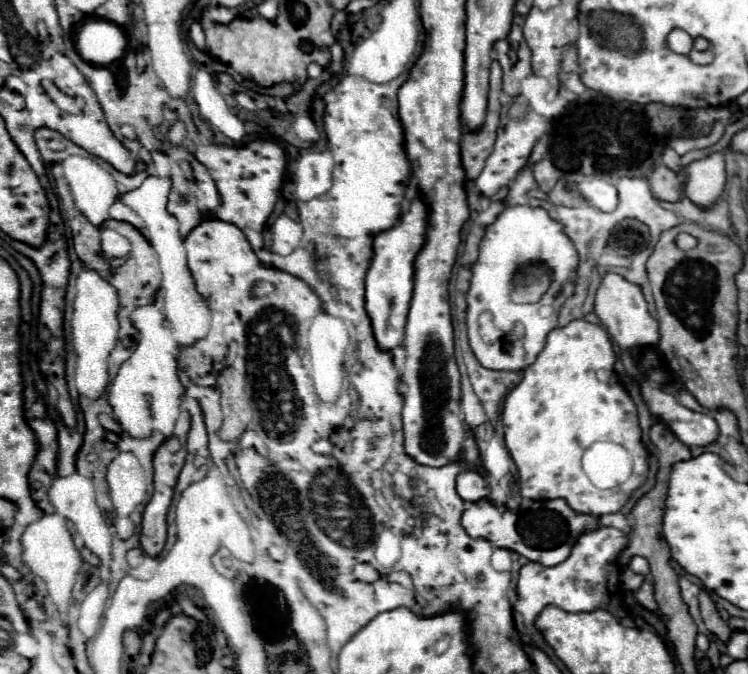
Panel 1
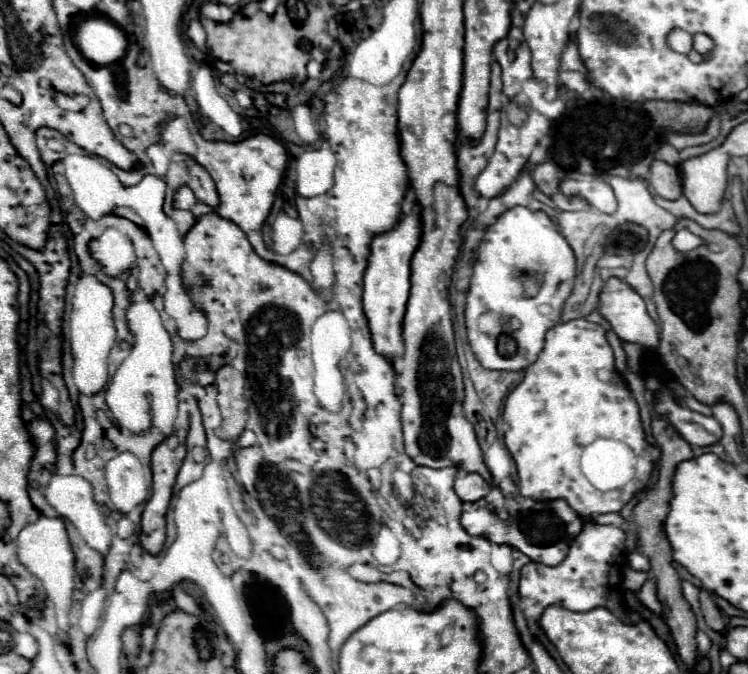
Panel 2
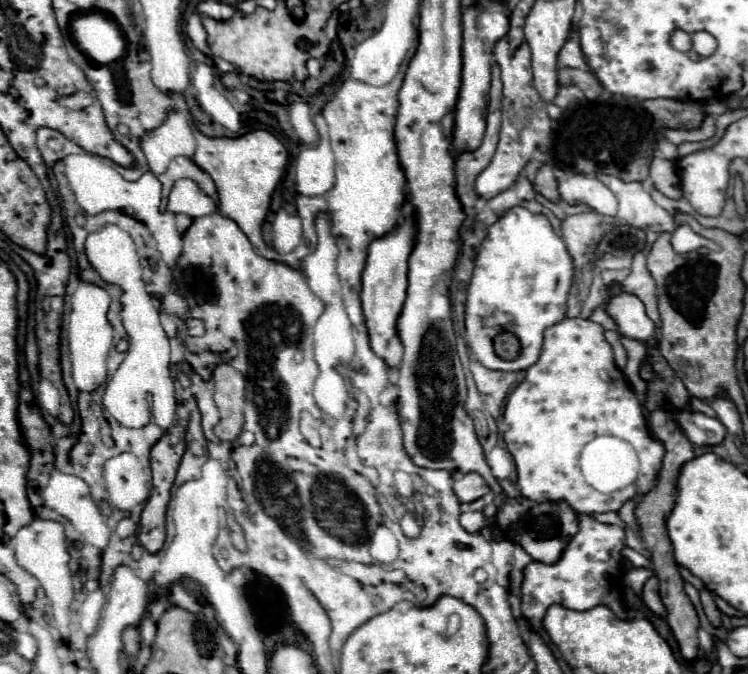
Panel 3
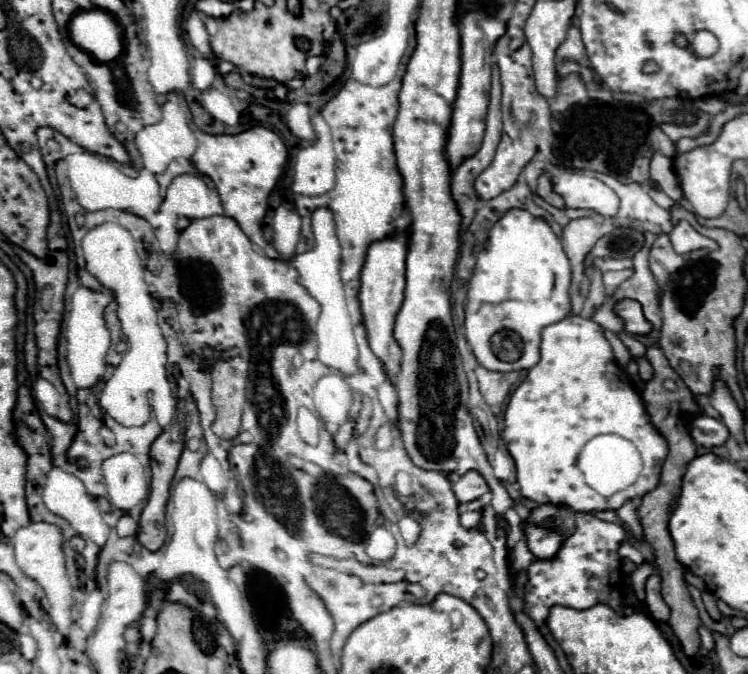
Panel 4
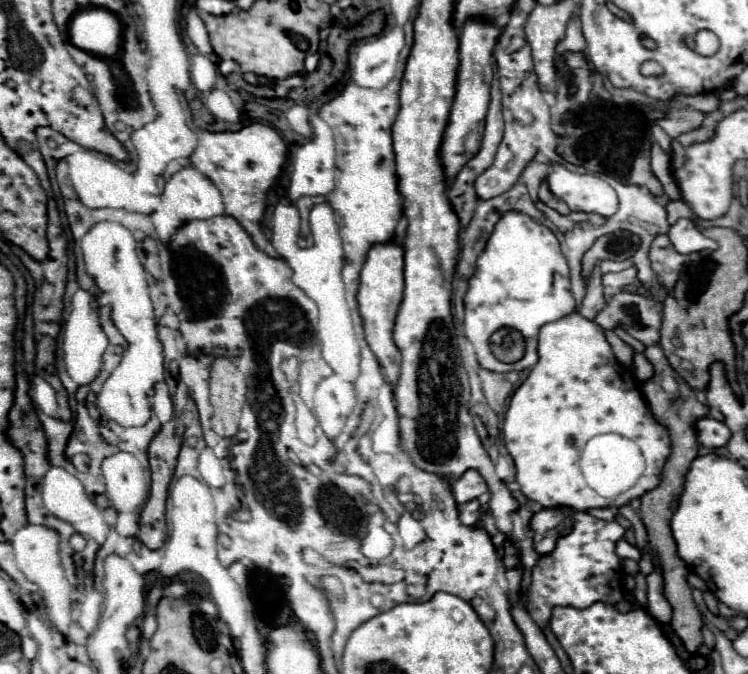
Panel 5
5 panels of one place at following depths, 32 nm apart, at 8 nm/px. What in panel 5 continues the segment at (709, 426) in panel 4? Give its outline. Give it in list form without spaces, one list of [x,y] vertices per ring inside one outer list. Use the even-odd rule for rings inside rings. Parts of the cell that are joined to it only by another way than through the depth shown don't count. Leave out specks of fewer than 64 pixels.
[[[704,418],[696,422],[696,434],[702,446],[706,448],[720,448],[726,446],[730,440],[730,430],[724,422],[718,422],[714,418]]]

